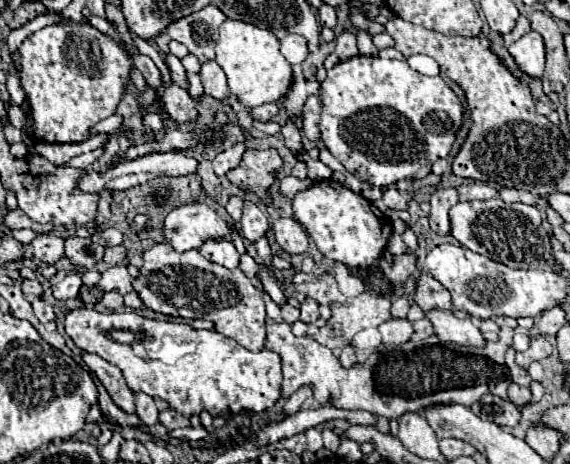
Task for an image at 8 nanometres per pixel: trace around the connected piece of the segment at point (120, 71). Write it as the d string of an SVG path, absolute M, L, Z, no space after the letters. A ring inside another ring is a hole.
M58 23L44 27L20 45L20 83L30 103L32 115L32 139L36 143L82 143L92 139L90 129L114 115L120 99L126 95L132 71L132 59L110 35L100 33L92 25L82 23Z

